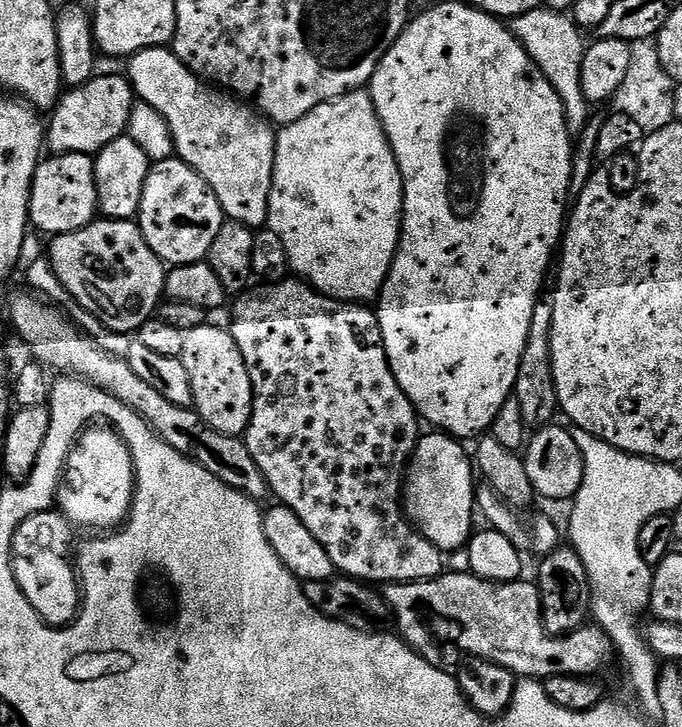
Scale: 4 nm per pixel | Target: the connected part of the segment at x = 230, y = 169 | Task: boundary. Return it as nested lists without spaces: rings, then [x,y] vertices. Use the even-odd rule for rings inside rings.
[[[171,47],[147,48],[131,57],[127,64],[126,76],[132,85],[133,93],[165,120],[172,136],[175,155],[204,179],[205,184],[218,198],[225,217],[253,230],[260,230],[260,227],[263,229],[268,223],[268,199],[276,161],[277,129],[245,101],[217,90],[213,85],[194,75],[173,54]]]

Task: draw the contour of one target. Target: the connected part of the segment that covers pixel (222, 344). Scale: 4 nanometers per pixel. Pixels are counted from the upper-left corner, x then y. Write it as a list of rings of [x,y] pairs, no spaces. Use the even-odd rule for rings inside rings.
[[[206,322],[194,330],[184,333],[182,338],[181,362],[186,366],[186,374],[192,387],[194,410],[211,428],[227,436],[243,437],[252,421],[252,383],[246,370],[246,362],[238,350],[238,342],[234,342],[231,331],[227,327],[219,328],[212,322]]]

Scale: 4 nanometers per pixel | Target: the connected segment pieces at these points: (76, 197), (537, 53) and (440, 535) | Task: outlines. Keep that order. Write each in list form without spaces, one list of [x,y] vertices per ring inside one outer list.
[[[62,152],[59,154],[52,154],[48,157],[41,159],[40,163],[36,165],[36,173],[32,179],[32,189],[30,190],[30,202],[28,203],[28,219],[30,221],[31,227],[35,229],[37,233],[45,234],[49,237],[61,236],[67,232],[73,232],[79,228],[85,228],[87,224],[92,223],[93,220],[97,219],[98,216],[98,196],[96,194],[96,166],[93,157],[87,152]]]
[[[547,6],[530,10],[521,16],[511,17],[510,27],[518,42],[530,54],[532,61],[546,74],[550,86],[558,94],[562,102],[562,110],[566,118],[569,136],[576,138],[583,132],[590,119],[590,105],[582,94],[582,58],[586,40],[583,40],[581,29],[577,28],[576,21],[571,15],[554,12]]]
[[[432,430],[421,435],[416,442],[416,449],[412,452],[412,458],[406,469],[407,476],[402,485],[402,507],[417,532],[421,532],[434,547],[445,554],[451,554],[459,550],[467,549],[468,541],[474,535],[472,519],[477,519],[476,489],[477,477],[474,475],[474,460],[463,443],[455,436],[449,436],[446,432]]]

